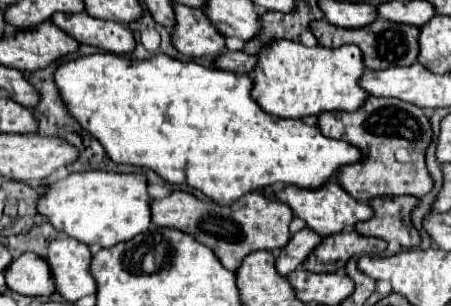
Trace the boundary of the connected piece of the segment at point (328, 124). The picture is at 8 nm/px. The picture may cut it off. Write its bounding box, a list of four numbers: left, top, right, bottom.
[317,96,433,202]

